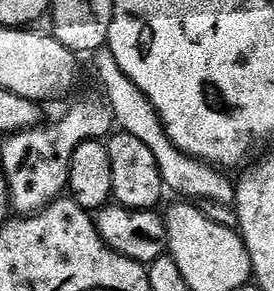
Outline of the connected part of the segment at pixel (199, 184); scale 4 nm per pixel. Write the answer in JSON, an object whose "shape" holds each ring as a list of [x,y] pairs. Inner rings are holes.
{"shape":[[[102,50],[93,57],[93,60],[95,66],[98,67],[98,76],[106,86],[104,94],[114,112],[117,127],[123,132],[131,132],[136,138],[140,138],[152,150],[152,154],[156,154],[163,185],[169,191],[171,188],[178,198],[185,198],[190,202],[212,200],[221,204],[233,205],[236,191],[235,181],[233,179],[230,181],[226,177],[229,175],[215,165],[188,156],[176,147],[167,135],[165,124],[154,111],[153,105],[150,104],[150,99],[142,92],[142,89],[138,88],[136,82],[128,78],[128,74],[120,68],[114,55],[108,50]]]}

